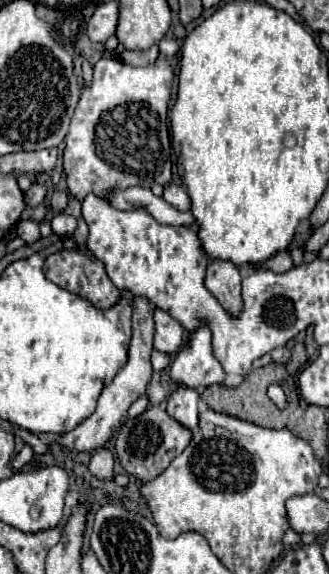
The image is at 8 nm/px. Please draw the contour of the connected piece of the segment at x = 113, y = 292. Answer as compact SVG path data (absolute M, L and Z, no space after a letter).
M64 251L64 253L54 253L44 261L44 275L56 283L58 287L80 295L82 299L86 299L88 303L92 303L94 307L100 309L108 309L112 305L116 305L116 301L120 299L120 291L118 287L108 279L104 263L98 261L96 257L84 257L78 251Z

